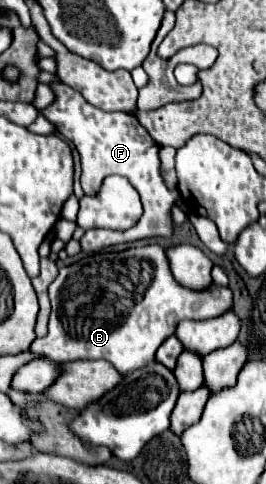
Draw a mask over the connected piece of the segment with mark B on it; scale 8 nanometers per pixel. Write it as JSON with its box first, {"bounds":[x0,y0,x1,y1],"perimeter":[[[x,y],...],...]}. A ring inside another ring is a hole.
{"bounds":[29,245,233,375],"perimeter":[[[159,245],[135,247],[111,259],[101,259],[101,261],[97,261],[95,257],[89,259],[85,257],[73,265],[61,267],[57,279],[49,287],[49,299],[51,299],[51,317],[53,317],[49,319],[49,333],[43,339],[35,339],[29,349],[57,363],[67,363],[77,359],[105,359],[121,375],[127,375],[151,363],[155,359],[155,351],[167,337],[175,333],[179,321],[215,319],[231,311],[233,307],[233,295],[229,287],[211,285],[207,291],[199,291],[199,293],[179,287],[169,271],[167,255]]]}

